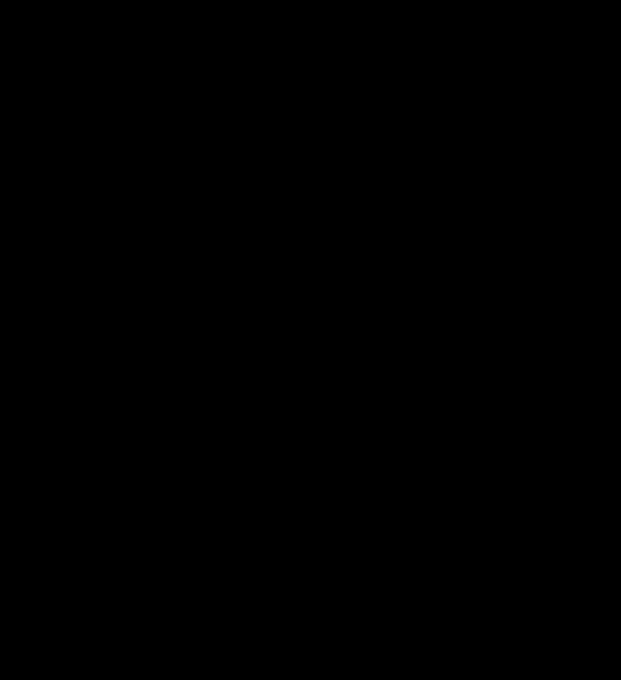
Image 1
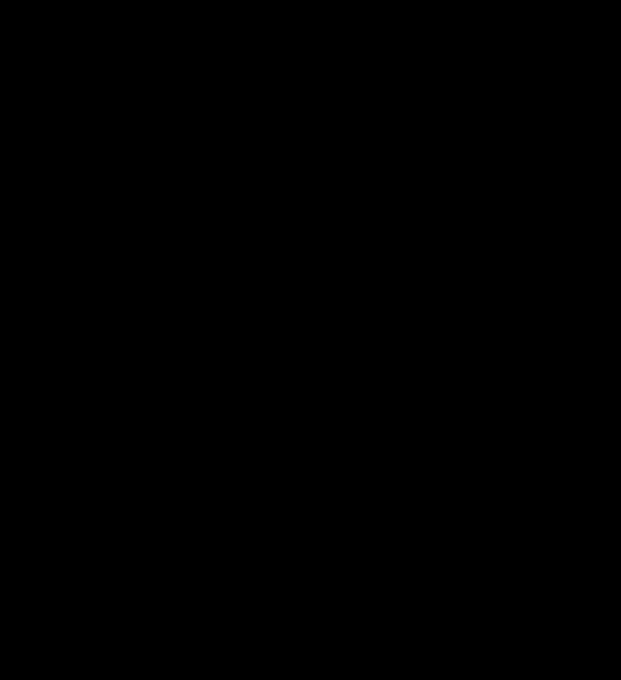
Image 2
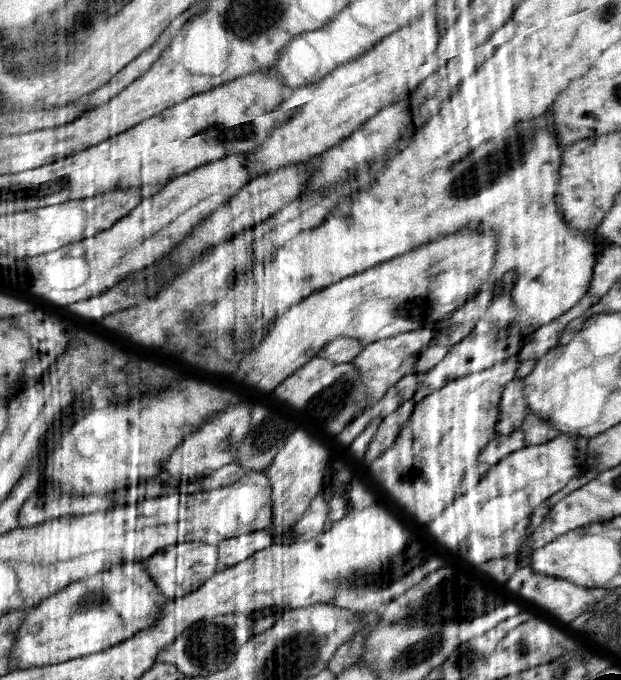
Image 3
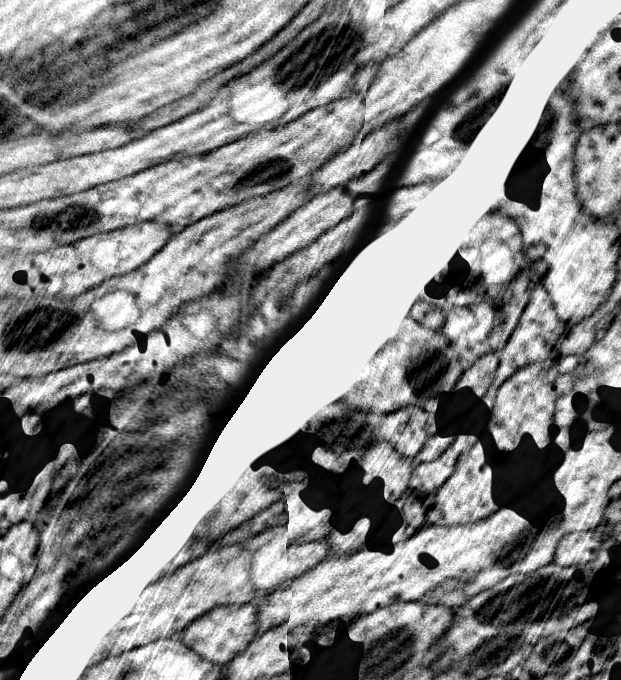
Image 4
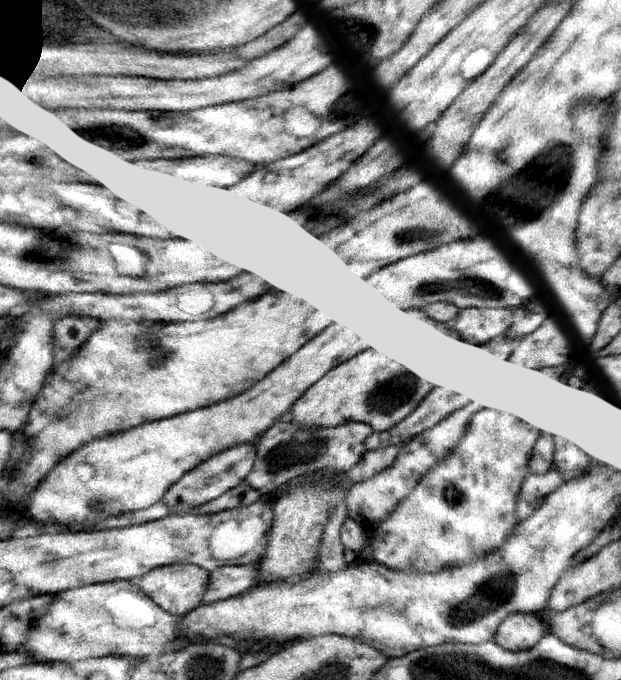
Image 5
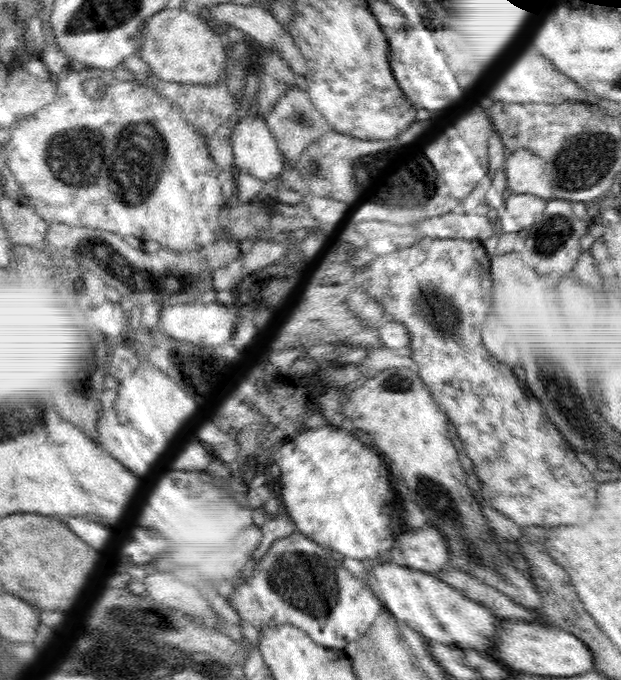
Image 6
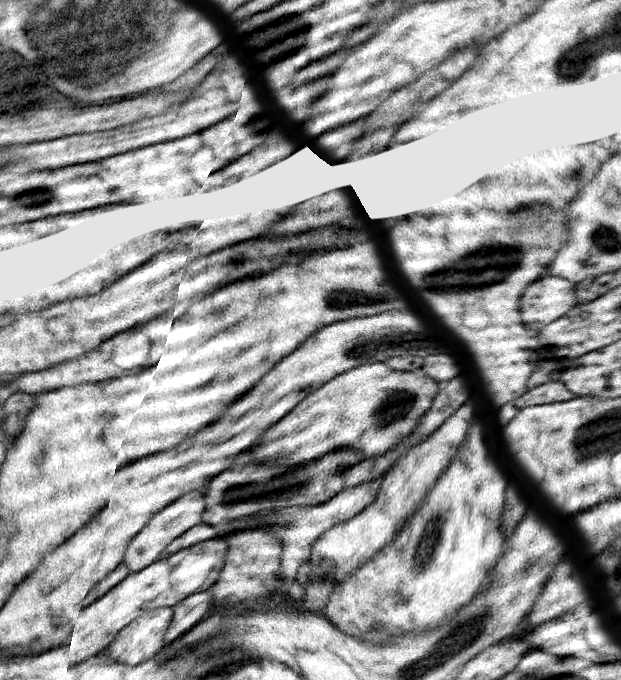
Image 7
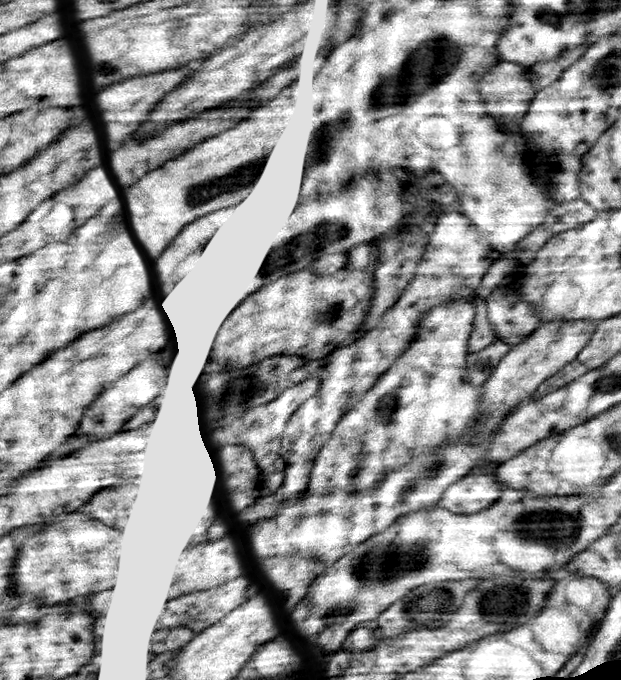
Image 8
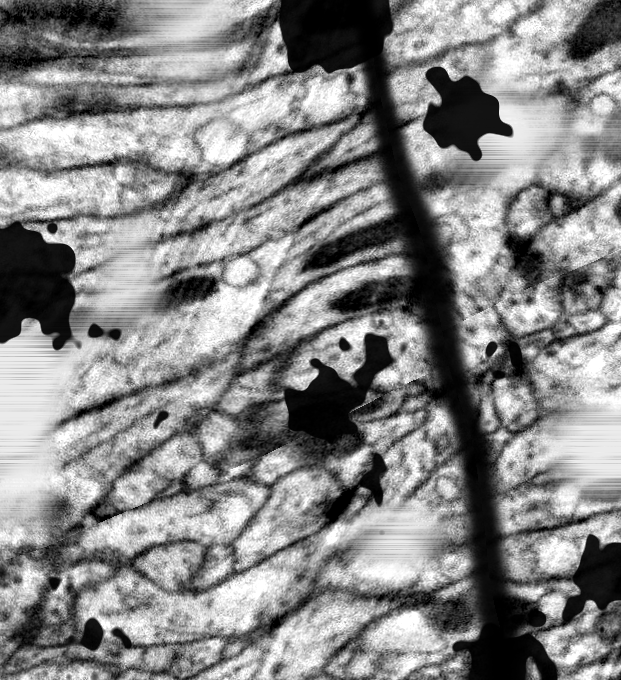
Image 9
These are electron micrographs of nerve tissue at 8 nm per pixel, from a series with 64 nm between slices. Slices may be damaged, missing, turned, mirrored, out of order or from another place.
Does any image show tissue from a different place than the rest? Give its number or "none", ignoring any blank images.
6

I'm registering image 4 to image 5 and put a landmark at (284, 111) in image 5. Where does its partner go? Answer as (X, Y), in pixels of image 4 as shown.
(204, 172)

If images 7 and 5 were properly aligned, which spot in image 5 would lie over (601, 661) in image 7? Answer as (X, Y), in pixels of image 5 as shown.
(609, 655)

